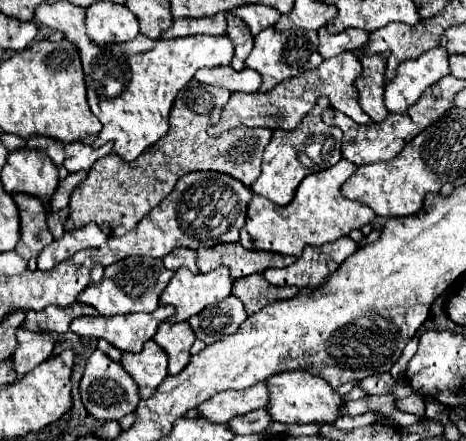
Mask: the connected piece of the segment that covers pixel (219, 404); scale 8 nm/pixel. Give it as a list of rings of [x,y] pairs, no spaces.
[[[261,381],[243,391],[223,391],[199,405],[201,417],[207,417],[215,423],[227,423],[243,413],[265,409],[269,405],[269,391],[267,383]]]

